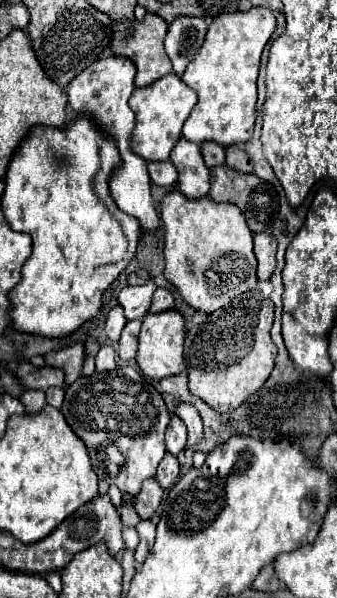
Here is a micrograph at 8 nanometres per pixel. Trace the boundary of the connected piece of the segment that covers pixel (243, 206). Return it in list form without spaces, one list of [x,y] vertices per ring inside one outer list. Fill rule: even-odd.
[[[228,165],[222,167],[214,167],[210,169],[210,197],[214,201],[230,201],[234,205],[238,205],[238,209],[244,213],[250,231],[258,233],[258,231],[268,231],[268,227],[278,219],[278,193],[274,191],[274,187],[260,179],[258,175],[246,175],[240,171],[230,169]]]

